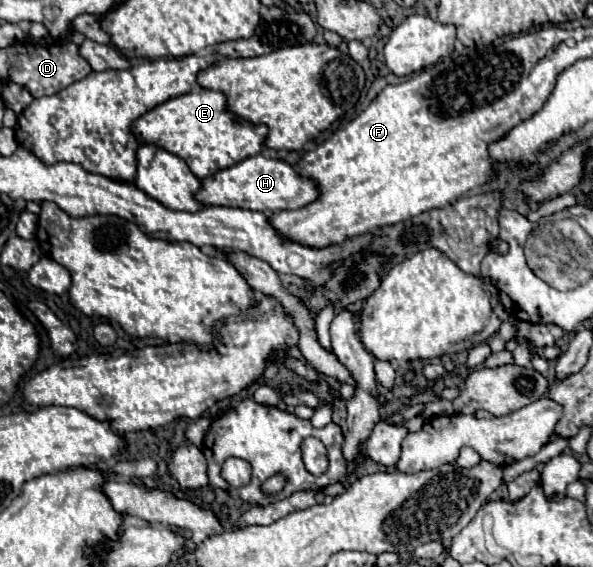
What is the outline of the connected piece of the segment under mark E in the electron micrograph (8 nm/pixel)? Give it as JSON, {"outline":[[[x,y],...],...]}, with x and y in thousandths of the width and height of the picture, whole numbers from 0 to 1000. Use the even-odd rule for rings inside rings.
{"outline":[[[341,157],[334,164],[314,164],[293,171],[236,210],[226,213],[226,238],[243,252],[260,252],[283,270],[300,273],[314,284],[320,302],[344,316],[354,305],[384,298],[415,277],[438,273],[449,259],[449,220],[425,220],[418,213],[401,213],[381,189],[381,168],[374,160]]]}

